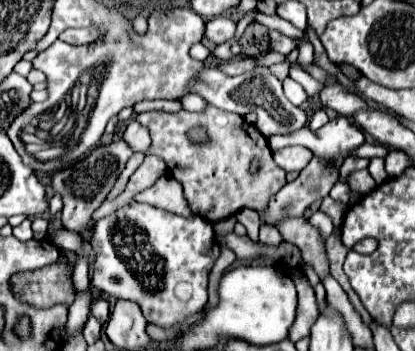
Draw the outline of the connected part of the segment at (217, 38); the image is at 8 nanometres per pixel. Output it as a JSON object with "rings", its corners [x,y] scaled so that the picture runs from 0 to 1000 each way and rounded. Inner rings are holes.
{"rings":[[[520,48],[496,66],[492,105],[501,117],[511,117],[516,128],[530,128],[530,123],[549,117],[564,100],[564,88],[569,88],[569,60],[549,54],[549,48]]]}

